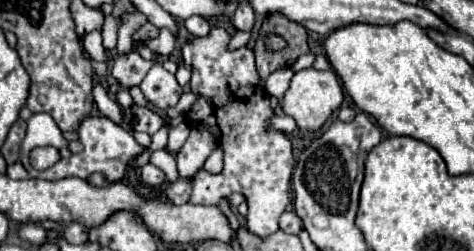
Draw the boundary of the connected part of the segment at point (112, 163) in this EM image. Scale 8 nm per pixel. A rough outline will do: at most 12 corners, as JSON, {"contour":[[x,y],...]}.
{"contour":[[86,117],[78,137],[84,161],[58,161],[38,179],[122,181],[146,151],[108,117]]}

